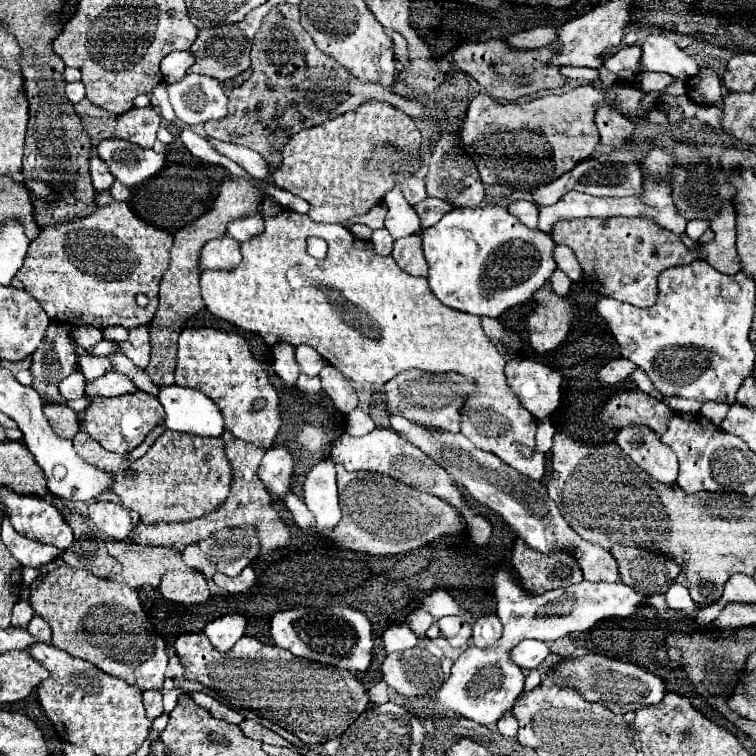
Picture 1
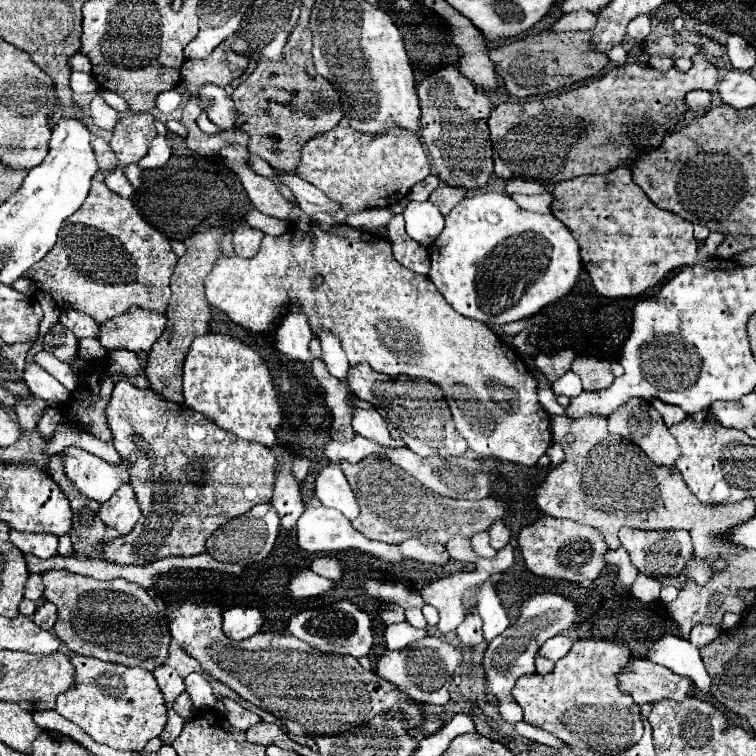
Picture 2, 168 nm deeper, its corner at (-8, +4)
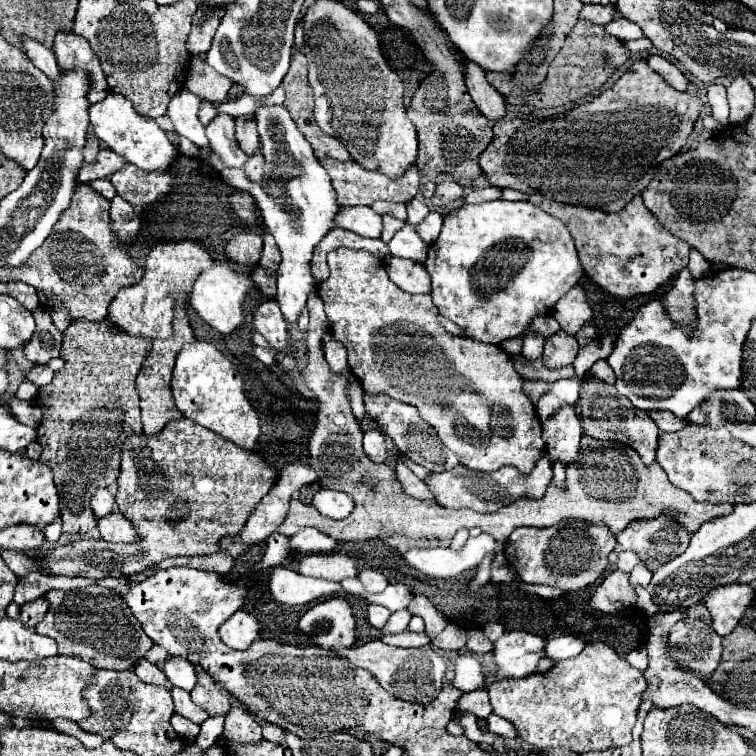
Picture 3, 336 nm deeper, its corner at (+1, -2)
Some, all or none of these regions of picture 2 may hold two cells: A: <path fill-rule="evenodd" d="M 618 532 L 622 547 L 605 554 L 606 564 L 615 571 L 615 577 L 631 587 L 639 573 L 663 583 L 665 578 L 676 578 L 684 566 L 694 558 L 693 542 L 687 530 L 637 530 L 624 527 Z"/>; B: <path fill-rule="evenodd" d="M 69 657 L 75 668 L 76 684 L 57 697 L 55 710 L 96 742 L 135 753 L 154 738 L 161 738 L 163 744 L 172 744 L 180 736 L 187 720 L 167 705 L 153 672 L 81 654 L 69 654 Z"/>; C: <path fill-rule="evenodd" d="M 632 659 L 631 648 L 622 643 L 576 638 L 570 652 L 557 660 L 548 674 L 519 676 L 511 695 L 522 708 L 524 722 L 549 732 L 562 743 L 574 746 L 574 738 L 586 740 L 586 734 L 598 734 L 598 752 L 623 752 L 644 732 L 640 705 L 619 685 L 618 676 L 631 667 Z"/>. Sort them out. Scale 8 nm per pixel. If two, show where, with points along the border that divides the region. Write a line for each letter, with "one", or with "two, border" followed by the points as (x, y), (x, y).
A: two, border (622, 547), (627, 551), (629, 558), (639, 572)
B: two, border (169, 706), (167, 719), (160, 737)
C: one

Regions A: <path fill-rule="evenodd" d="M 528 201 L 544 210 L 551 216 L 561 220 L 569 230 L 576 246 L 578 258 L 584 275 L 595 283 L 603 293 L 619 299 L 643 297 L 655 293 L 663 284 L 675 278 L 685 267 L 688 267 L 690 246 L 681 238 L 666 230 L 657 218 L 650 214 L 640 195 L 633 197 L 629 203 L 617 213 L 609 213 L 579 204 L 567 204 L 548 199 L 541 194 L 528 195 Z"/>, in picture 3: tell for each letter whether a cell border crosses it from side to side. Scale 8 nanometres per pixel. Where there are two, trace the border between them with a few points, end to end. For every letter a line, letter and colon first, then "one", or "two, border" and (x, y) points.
A: one

